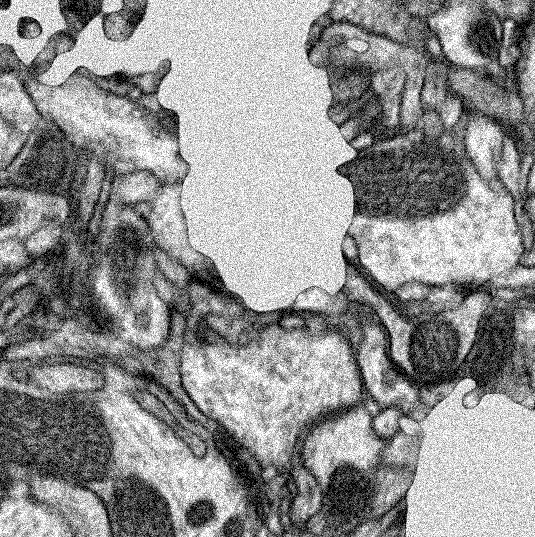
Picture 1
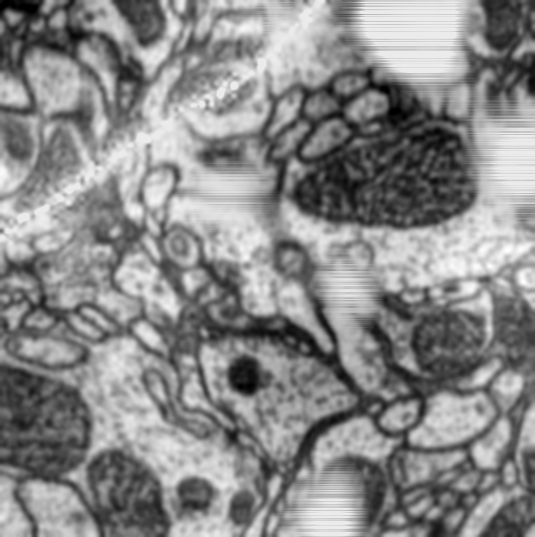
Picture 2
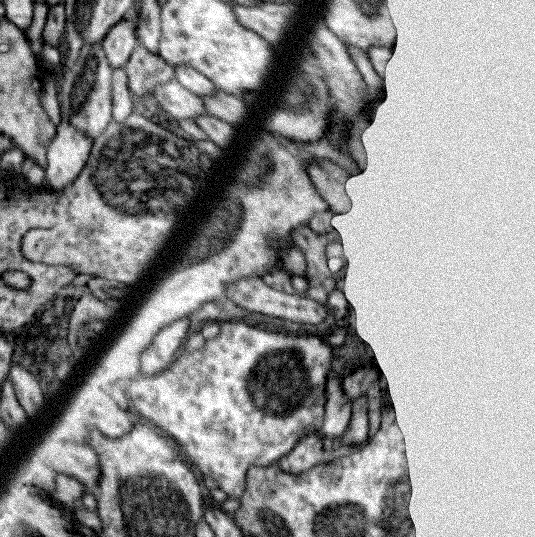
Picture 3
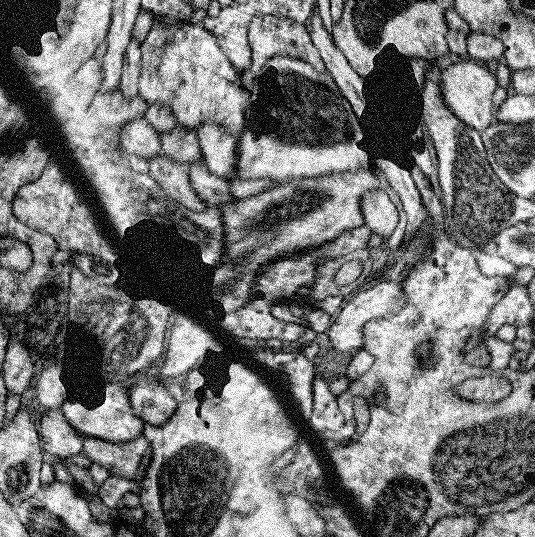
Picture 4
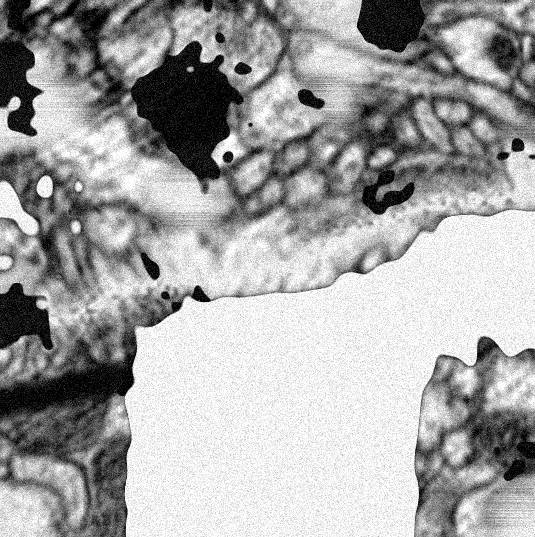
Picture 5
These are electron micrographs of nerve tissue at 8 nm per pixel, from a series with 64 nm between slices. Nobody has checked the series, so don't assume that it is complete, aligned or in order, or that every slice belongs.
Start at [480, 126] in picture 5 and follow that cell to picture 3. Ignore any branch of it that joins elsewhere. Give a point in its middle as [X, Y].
[119, 81]

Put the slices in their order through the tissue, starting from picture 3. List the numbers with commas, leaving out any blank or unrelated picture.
3, 4, 2, 1, 5

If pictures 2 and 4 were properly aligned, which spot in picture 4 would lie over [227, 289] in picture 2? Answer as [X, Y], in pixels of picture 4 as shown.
[288, 313]

